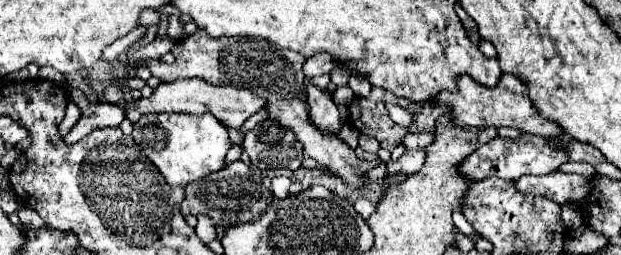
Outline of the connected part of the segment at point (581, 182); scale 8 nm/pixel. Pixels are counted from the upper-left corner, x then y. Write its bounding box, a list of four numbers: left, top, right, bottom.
[515,170,591,204]

